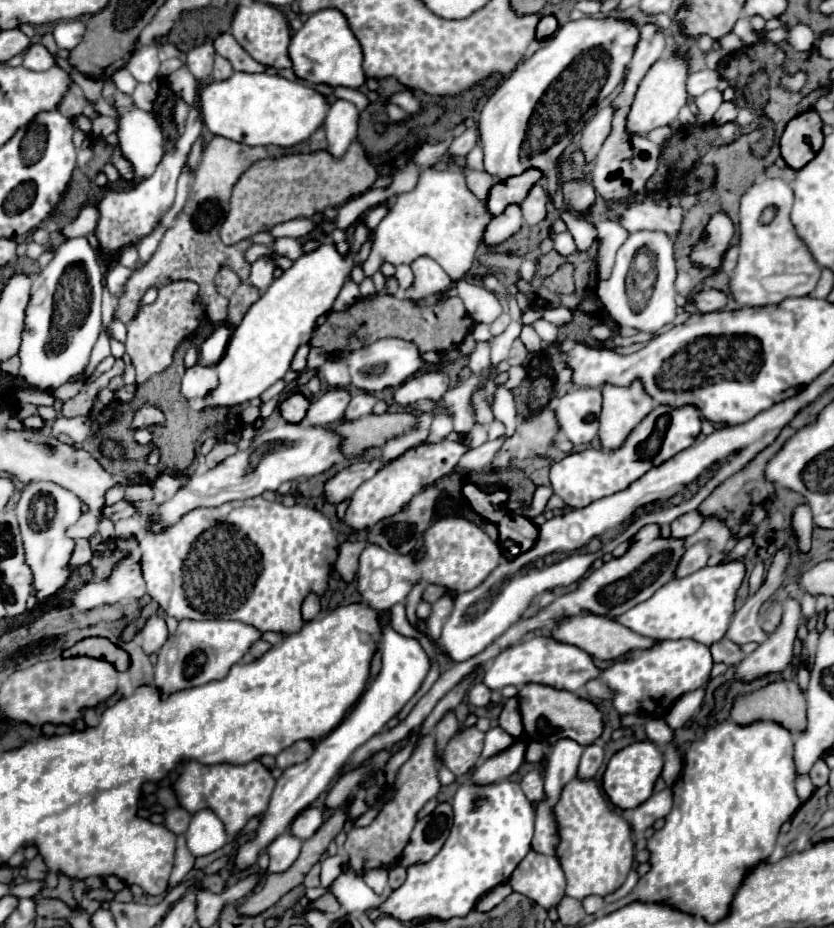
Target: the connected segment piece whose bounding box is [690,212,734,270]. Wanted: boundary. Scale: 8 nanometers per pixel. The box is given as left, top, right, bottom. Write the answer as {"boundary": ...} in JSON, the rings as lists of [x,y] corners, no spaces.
{"boundary":[[[720,212],[720,214],[712,216],[706,230],[708,230],[708,234],[694,246],[690,258],[698,266],[716,270],[720,266],[724,250],[728,248],[732,236],[734,236],[734,226],[732,226],[730,218],[724,212]]]}

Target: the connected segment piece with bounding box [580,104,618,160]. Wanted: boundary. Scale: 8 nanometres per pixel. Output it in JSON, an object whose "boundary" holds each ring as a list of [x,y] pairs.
{"boundary":[[[612,104],[600,108],[600,110],[594,114],[594,118],[584,126],[582,140],[580,140],[580,148],[584,150],[586,160],[594,160],[594,158],[598,156],[598,150],[602,148],[604,140],[610,136],[614,110],[618,110],[618,108],[612,106]]]}

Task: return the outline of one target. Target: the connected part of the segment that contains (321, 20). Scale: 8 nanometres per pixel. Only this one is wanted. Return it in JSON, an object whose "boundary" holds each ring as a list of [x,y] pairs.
{"boundary":[[[336,8],[314,12],[292,36],[288,54],[294,64],[294,72],[308,82],[348,88],[360,88],[366,82],[366,74],[362,70],[362,46],[358,38],[354,38],[346,16]]]}

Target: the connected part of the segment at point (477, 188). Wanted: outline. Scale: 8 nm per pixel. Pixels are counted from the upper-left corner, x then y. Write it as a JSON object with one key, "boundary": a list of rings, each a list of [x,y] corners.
{"boundary":[[[466,166],[466,182],[468,182],[468,188],[478,196],[478,198],[486,198],[488,194],[488,174],[486,170],[468,170]]]}

